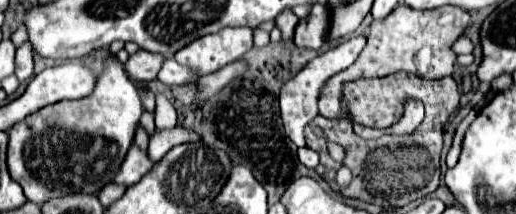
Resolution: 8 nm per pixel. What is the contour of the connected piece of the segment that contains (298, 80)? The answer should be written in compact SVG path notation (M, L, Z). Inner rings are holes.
M357 36L357 38L351 38L347 42L343 42L341 46L337 48L331 48L329 52L317 56L315 60L311 60L293 80L289 80L283 88L281 88L281 96L279 96L279 104L281 104L281 118L283 118L283 128L287 132L287 136L297 144L297 146L305 146L305 126L315 118L319 116L319 108L317 108L317 102L319 102L319 96L321 96L321 90L325 88L327 80L331 76L335 76L337 72L349 68L357 58L359 54L363 52L365 48L365 36Z

